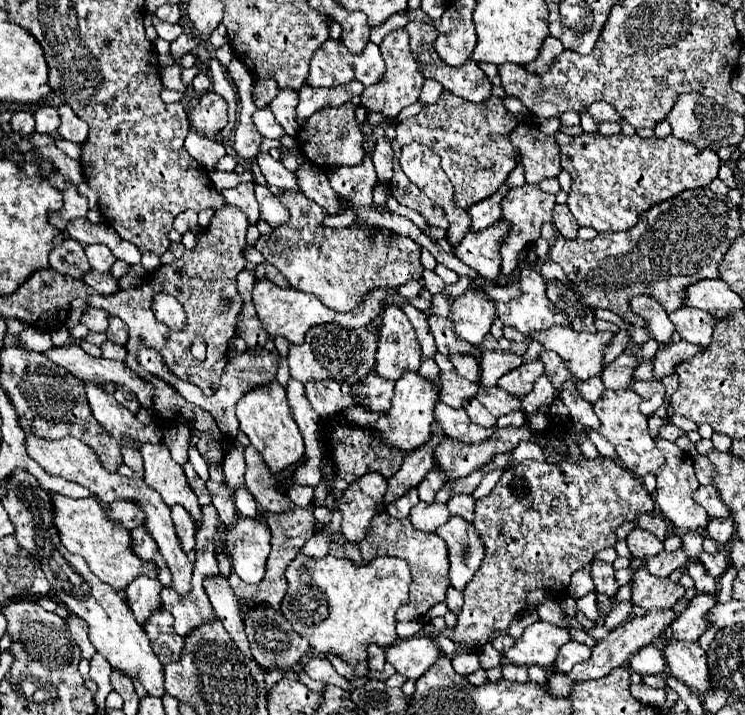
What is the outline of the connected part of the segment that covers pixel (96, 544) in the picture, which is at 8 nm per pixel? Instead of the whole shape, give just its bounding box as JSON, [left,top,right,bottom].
[51,493,157,591]

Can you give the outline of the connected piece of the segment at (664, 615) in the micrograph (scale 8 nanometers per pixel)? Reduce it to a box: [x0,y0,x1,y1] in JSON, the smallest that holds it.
[569,609,677,681]

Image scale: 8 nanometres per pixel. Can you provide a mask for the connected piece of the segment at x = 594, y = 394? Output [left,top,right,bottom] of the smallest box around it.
[579,377,603,403]

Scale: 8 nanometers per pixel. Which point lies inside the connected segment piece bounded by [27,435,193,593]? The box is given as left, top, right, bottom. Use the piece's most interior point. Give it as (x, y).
(70, 459)

